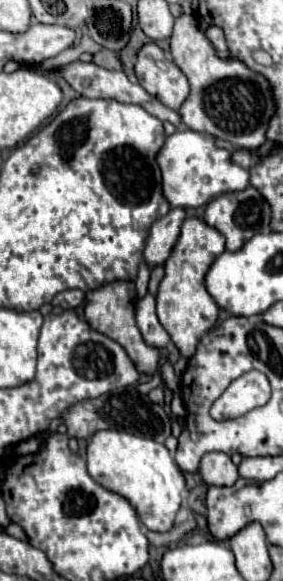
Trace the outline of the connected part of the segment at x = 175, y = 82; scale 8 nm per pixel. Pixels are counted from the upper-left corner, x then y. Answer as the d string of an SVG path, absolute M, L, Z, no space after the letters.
M145 43L137 53L135 75L141 87L157 97L163 105L177 111L189 95L189 81L181 69L165 59L165 53L155 43Z

